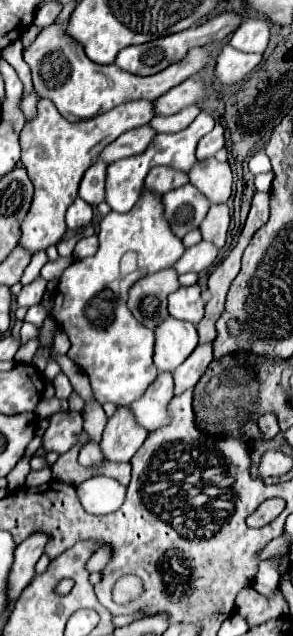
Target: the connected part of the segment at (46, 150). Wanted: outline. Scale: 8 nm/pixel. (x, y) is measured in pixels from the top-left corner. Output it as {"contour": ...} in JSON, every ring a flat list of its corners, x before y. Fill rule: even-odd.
{"contour":[[38,99,36,109,36,117,26,121,24,129,19,134,20,161,26,167,30,181,34,183,34,201,22,223,20,239,20,245,24,245,24,249,28,249,30,253,48,249,64,237,66,209,78,197,80,179,84,171,92,165,92,159,96,159,102,153,102,149,110,145,118,135,134,127,146,125,154,117,150,101,128,101,106,111,104,115,96,115,92,119,78,123,66,121,50,99]]}

